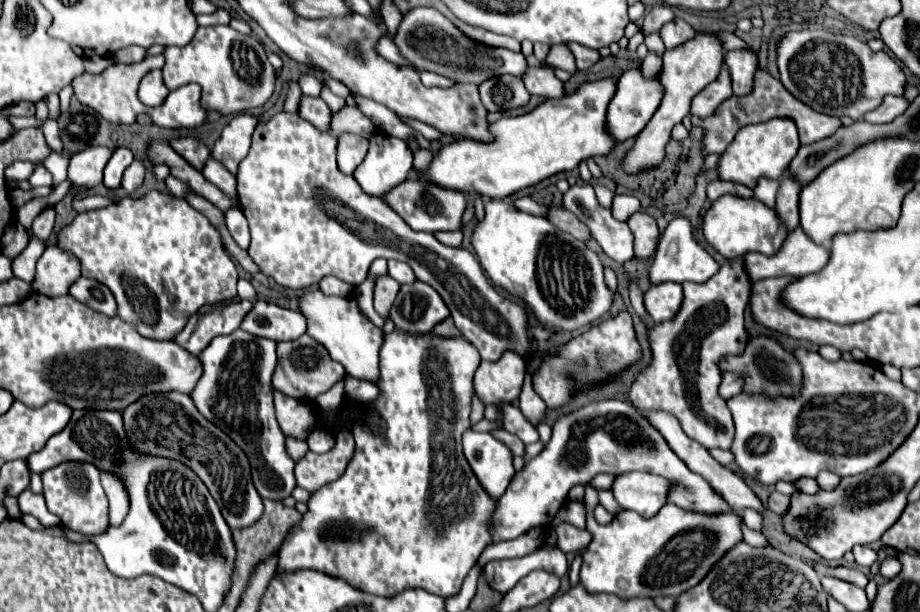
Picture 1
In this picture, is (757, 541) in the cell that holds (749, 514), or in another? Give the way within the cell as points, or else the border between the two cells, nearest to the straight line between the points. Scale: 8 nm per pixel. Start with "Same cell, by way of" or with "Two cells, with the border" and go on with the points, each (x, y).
Two cells, with the border (742, 520), (744, 521), (745, 525), (749, 527), (749, 529), (754, 529), (759, 533), (762, 532)

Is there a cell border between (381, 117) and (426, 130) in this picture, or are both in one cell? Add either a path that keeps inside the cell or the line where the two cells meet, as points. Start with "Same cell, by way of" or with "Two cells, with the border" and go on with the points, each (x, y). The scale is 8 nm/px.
Two cells, with the border (401, 118), (403, 123), (409, 125), (414, 131), (421, 133), (429, 141)

